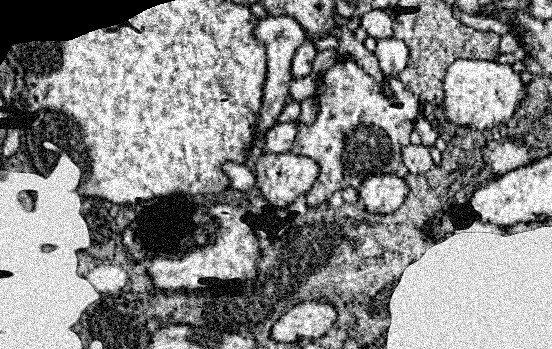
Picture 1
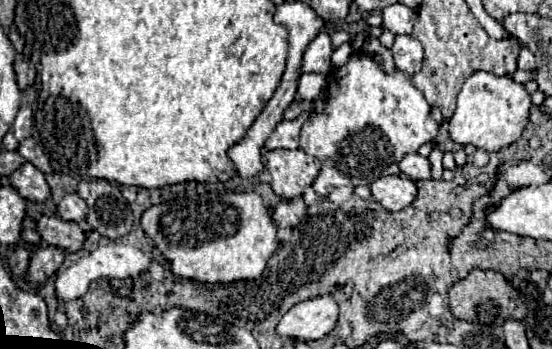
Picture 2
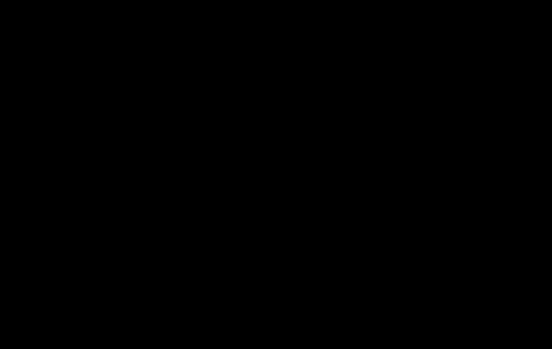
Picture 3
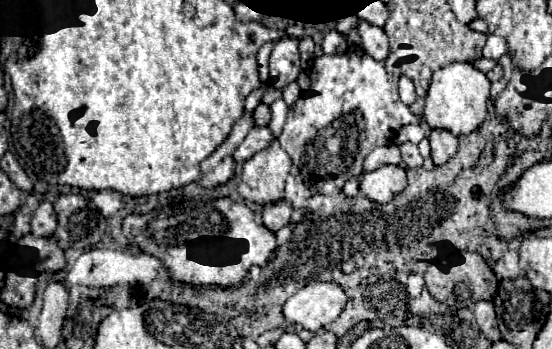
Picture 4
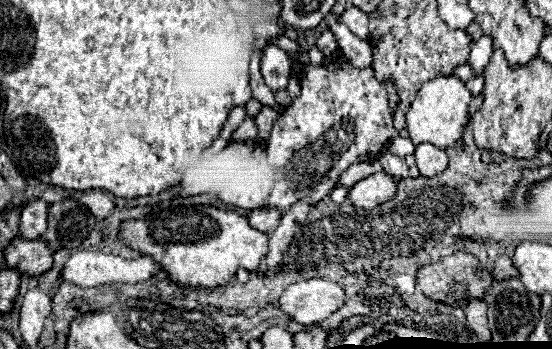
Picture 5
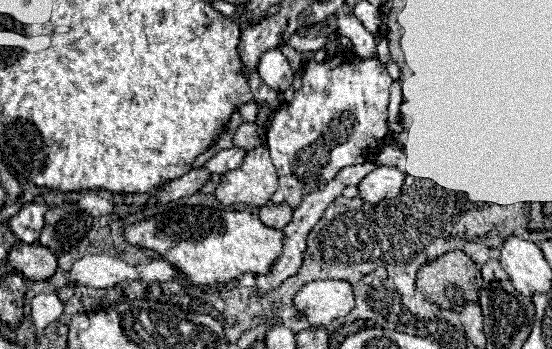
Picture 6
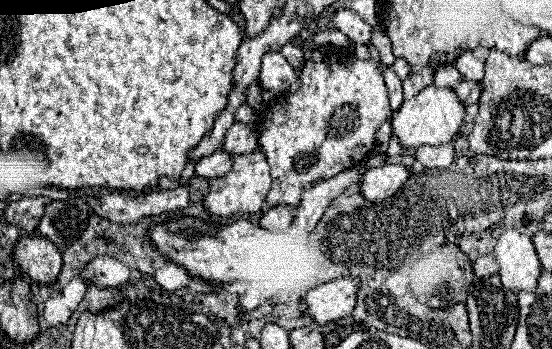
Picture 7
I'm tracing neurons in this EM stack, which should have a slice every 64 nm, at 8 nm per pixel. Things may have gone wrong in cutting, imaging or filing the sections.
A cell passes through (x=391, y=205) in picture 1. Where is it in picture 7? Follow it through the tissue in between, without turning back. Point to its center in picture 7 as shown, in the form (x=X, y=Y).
(x=379, y=184)

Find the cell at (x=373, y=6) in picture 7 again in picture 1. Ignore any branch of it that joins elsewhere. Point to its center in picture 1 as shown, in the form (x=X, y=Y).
(x=378, y=24)

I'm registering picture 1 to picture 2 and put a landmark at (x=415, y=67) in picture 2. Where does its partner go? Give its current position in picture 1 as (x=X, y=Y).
(x=398, y=64)

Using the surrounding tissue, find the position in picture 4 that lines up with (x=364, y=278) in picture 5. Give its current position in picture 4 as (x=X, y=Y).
(x=373, y=278)

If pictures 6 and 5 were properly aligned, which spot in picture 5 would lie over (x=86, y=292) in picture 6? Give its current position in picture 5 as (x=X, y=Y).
(x=80, y=292)

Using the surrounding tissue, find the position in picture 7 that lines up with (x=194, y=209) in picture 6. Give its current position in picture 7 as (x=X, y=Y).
(x=191, y=216)

